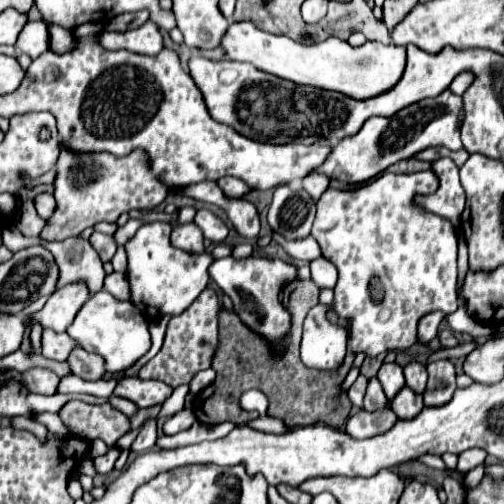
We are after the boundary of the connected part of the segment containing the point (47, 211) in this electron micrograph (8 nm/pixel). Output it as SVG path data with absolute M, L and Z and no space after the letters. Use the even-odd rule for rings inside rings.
M42 193L34 200L34 205L38 215L45 220L54 212L56 202L51 194Z

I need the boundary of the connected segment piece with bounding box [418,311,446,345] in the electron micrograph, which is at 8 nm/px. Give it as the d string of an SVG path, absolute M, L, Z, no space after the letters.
M434 311L434 313L426 313L426 317L422 317L422 321L418 321L418 343L424 345L426 341L434 339L438 333L438 325L444 317L446 317L444 313Z

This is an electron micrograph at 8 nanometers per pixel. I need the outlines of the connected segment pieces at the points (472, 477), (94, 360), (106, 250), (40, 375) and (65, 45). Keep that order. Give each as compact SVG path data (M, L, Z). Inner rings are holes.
M482 463L465 475L464 484L467 489L472 489L480 483L482 477L484 476L484 468L485 463Z
M74 347L70 357L66 359L66 363L70 365L72 373L82 377L82 379L90 379L90 381L96 381L96 379L102 379L102 375L106 373L104 369L104 359L94 355L94 353L88 353L84 351L82 347Z
M96 231L90 237L90 243L98 251L98 255L100 255L102 261L110 261L114 257L114 253L116 253L116 241L114 241L112 235L104 235L104 233Z
M32 367L28 371L22 373L22 383L32 391L32 393L40 393L40 395L54 395L58 391L58 383L60 377L50 371L50 369L42 369L42 367Z
M48 25L48 41L50 41L50 51L54 53L66 53L74 49L74 45L78 45L74 31L62 29L60 25Z

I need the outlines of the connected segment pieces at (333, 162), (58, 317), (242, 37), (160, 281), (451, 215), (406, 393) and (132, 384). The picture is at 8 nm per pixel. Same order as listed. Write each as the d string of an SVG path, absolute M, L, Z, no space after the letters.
M442 91L438 97L422 99L406 109L394 113L394 117L370 117L356 135L342 139L330 153L330 157L318 167L320 173L326 173L330 179L340 179L344 183L356 185L372 179L390 165L410 159L416 153L440 145L446 149L462 149L460 141L460 113L462 97Z
M76 281L74 285L64 285L48 297L42 311L30 317L30 323L40 323L42 327L62 333L74 321L74 315L80 311L88 297L90 291L86 289L86 285L82 285L82 281Z
M232 21L220 41L220 47L232 61L248 61L270 75L294 81L298 85L346 93L346 97L352 99L370 99L378 93L386 93L400 81L406 65L406 47L403 46L366 41L360 47L352 47L338 37L328 37L322 43L304 45L286 35L266 33L252 21Z
M144 223L124 245L128 255L128 281L132 291L130 301L140 309L144 317L150 319L182 313L208 287L210 281L208 267L214 261L212 253L182 253L182 249L174 249L170 243L170 231L172 227L168 223Z
M438 159L432 163L432 171L440 177L438 193L416 195L415 203L426 211L446 217L454 227L458 227L460 215L464 211L464 189L460 185L458 167L452 159Z
M400 389L396 393L396 397L392 399L392 409L394 413L400 417L400 419L410 419L410 417L416 417L424 405L422 405L422 395L414 393L412 389Z
M124 377L118 381L114 395L130 399L138 407L152 407L162 405L172 395L172 387L164 385L162 381L142 381L140 377Z

